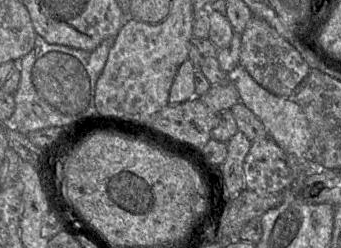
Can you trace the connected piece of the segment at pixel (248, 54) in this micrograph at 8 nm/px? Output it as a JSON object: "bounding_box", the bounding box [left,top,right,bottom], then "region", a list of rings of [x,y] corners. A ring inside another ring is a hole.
{"bounding_box":[239,16,310,97],"region":[[[252,16],[241,34],[239,65],[264,89],[292,97],[295,88],[307,77],[310,67],[297,49],[268,23]]]}

